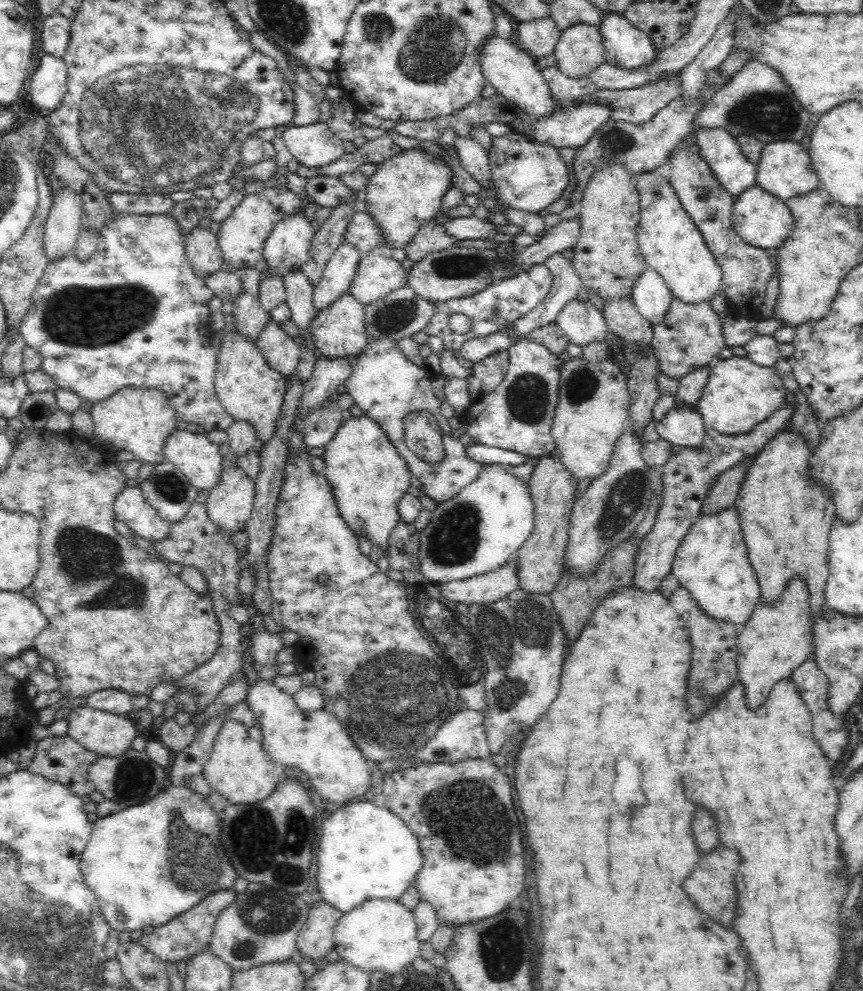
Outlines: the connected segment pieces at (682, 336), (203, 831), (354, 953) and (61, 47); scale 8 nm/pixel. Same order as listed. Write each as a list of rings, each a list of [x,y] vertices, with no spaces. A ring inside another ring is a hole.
[[[673,298],[668,312],[656,325],[652,325],[653,340],[651,347],[659,362],[660,373],[664,377],[680,381],[696,368],[712,368],[722,349],[728,348],[723,337],[721,317],[712,311],[708,300],[700,304],[687,305]]]
[[[180,783],[161,790],[145,803],[130,806],[92,823],[80,870],[112,930],[130,933],[165,925],[173,917],[200,904],[212,892],[234,889],[239,877],[220,844],[220,816],[210,805],[208,796],[204,797],[202,793]]]
[[[366,900],[344,913],[334,928],[335,951],[342,961],[362,972],[402,973],[421,957],[420,942],[415,937],[417,924],[413,911],[396,900]]]
[[[55,12],[46,16],[42,28],[42,48],[54,58],[62,59],[71,38],[71,20]]]

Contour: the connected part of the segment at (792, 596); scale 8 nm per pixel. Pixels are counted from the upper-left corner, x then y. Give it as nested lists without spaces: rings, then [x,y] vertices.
[[[794,577],[784,592],[773,603],[759,603],[752,617],[739,629],[736,645],[737,677],[743,685],[748,708],[760,708],[777,681],[790,678],[791,674],[813,652],[813,630],[810,593],[800,577]]]

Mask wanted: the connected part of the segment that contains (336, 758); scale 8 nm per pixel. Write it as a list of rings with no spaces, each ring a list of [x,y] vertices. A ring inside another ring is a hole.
[[[274,681],[257,683],[246,692],[247,705],[254,713],[256,725],[261,732],[261,747],[271,761],[280,769],[298,768],[302,770],[303,778],[309,787],[314,789],[322,802],[328,804],[348,804],[350,800],[358,800],[360,796],[367,796],[370,790],[371,763],[364,758],[362,752],[355,747],[352,737],[348,735],[342,721],[328,709],[317,709],[312,712],[300,710],[292,696],[282,692]]]

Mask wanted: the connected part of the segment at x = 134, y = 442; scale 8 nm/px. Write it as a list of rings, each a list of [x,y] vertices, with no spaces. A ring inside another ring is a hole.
[[[127,387],[112,397],[93,405],[91,418],[96,434],[114,451],[130,452],[141,464],[160,464],[165,461],[164,445],[170,433],[176,431],[176,414],[166,395],[158,389]]]

